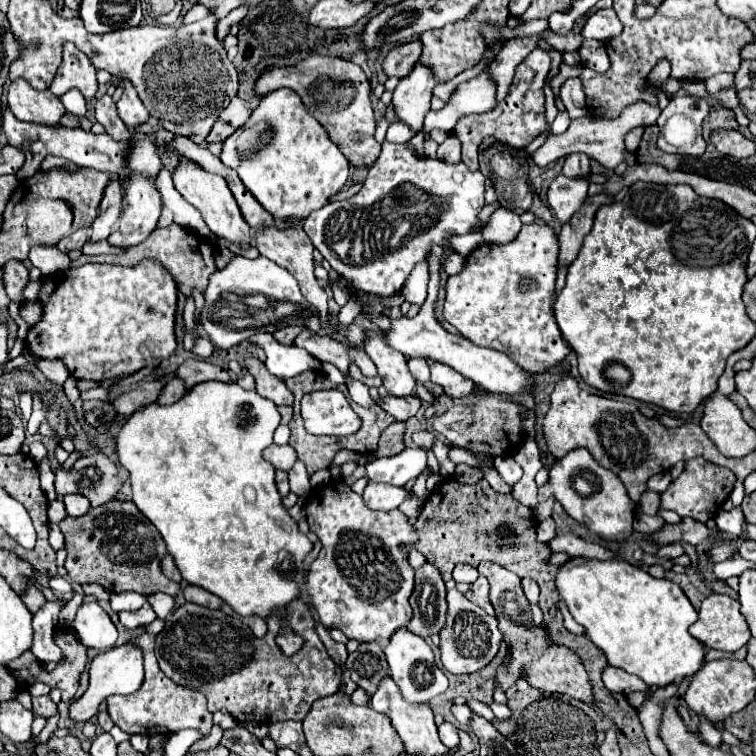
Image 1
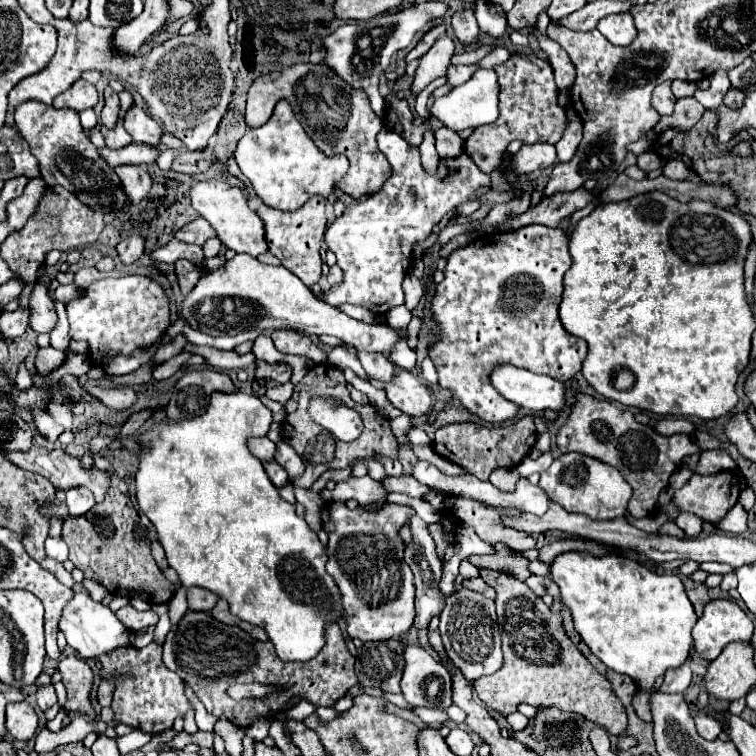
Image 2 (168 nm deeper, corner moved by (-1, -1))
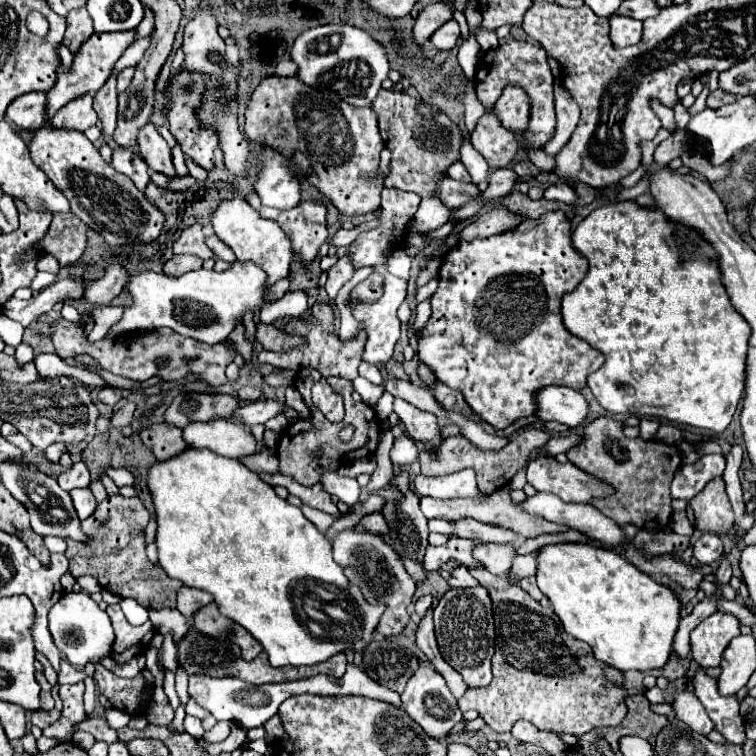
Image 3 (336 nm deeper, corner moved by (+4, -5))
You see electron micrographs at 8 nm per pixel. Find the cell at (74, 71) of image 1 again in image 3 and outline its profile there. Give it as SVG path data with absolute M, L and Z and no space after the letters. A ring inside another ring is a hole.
M83 94L71 102L67 102L63 108L59 108L51 118L49 124L53 128L73 128L73 130L87 130L97 124L97 112L93 110L93 96Z

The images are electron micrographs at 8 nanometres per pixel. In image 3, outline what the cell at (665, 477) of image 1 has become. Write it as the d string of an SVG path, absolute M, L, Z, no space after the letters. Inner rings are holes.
M707 454L701 456L695 464L683 464L671 482L671 496L681 500L691 500L697 492L705 488L705 484L725 472L725 456L723 454Z

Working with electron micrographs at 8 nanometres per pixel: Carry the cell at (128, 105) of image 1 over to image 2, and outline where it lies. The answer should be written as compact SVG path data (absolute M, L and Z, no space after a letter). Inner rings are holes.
M140 106L130 108L130 112L124 118L124 128L128 130L128 134L134 138L136 144L150 144L150 146L160 146L162 142L162 126L152 120L152 116L142 110Z

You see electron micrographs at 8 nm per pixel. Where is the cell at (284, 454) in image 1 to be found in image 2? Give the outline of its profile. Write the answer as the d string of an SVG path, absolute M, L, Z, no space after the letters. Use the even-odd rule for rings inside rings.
M256 436L256 438L248 438L248 448L250 448L250 452L256 458L260 458L260 460L272 460L276 446L266 436Z

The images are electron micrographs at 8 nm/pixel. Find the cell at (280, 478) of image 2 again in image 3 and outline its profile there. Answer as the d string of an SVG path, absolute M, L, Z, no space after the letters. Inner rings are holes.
M265 450L265 452L257 452L249 458L239 458L247 468L251 468L253 472L265 472L265 474L275 474L277 472L277 454L273 450Z

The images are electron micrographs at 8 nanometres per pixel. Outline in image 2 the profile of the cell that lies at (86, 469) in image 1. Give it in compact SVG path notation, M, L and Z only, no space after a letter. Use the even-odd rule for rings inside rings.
M30 448L28 452L8 452L2 450L10 462L16 466L38 472L44 478L48 478L54 488L68 490L74 486L86 486L92 490L96 502L104 500L106 490L110 488L110 474L100 472L98 468L84 470L82 462L78 458L68 456L62 448L46 450L46 448Z

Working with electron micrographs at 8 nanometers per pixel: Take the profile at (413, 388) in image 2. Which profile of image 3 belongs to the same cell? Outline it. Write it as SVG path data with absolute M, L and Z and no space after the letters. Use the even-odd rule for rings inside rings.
M395 398L393 412L405 424L405 430L407 430L409 438L421 440L429 448L435 448L437 442L441 442L439 426L437 426L437 416L435 414L423 412L423 410L415 408L413 404L401 400L401 398Z

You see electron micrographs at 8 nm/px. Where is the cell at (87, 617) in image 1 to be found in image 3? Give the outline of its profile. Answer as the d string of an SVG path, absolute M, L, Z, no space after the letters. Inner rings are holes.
M65 592L59 598L59 602L49 612L49 630L57 648L75 668L83 668L87 662L101 660L113 652L115 632L111 620L107 612L103 612L85 592Z

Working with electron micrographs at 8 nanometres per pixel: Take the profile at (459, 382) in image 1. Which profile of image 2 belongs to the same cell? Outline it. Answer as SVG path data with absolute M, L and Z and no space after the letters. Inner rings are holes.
M540 224L524 226L512 232L494 232L476 238L468 246L454 250L448 258L444 280L436 286L432 298L432 320L436 322L440 336L428 348L428 356L434 362L440 386L448 388L460 404L486 422L508 422L520 406L502 398L490 384L490 374L498 364L512 364L526 368L534 374L546 374L560 382L568 382L582 370L582 362L588 354L586 340L568 334L558 318L558 306L562 300L562 278L570 268L568 236L562 228L548 228Z

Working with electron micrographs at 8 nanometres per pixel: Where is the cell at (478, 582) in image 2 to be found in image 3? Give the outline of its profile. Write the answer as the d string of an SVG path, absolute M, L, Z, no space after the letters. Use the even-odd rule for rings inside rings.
M457 566L453 572L451 572L451 580L449 584L453 588L475 588L479 586L479 582L469 574L469 570L465 566Z

